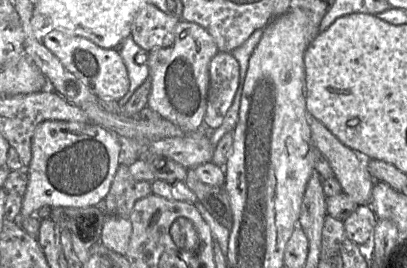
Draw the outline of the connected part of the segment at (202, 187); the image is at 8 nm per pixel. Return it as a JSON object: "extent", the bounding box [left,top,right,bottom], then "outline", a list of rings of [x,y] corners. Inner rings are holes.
{"extent":[185,168,233,230],"outline":[[[194,168],[187,170],[185,183],[195,193],[197,199],[212,217],[221,225],[231,230],[233,226],[233,214],[225,184],[210,186],[203,183],[197,177]]]}

